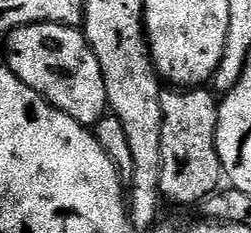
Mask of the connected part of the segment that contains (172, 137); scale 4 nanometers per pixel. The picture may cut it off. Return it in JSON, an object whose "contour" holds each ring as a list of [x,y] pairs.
{"contour":[[[166,89],[160,97],[160,189],[163,200],[196,205],[223,182],[216,149],[219,100],[210,89]]]}

